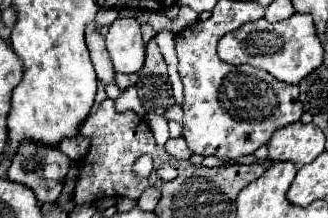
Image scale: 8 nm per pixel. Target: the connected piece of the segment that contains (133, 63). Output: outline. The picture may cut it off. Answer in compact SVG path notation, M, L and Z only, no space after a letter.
M116 19L110 25L110 31L106 35L106 47L110 53L110 59L114 63L114 69L118 73L138 73L144 67L146 57L146 43L140 35L140 23L136 19Z

